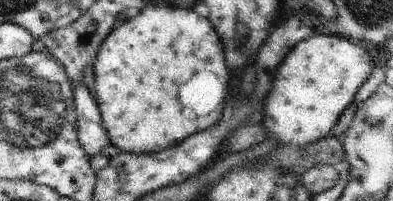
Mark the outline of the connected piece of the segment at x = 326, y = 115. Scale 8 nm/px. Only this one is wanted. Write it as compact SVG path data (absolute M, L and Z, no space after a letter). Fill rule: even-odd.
M316 33L310 38L300 41L288 52L284 62L278 66L280 76L276 72L274 86L264 100L264 120L262 120L262 124L264 124L266 132L274 140L278 138L278 142L294 144L294 146L312 144L322 140L334 128L342 112L355 99L358 89L364 84L367 76L370 76L376 65L370 58L371 55L372 53L366 52L360 46L338 35Z

